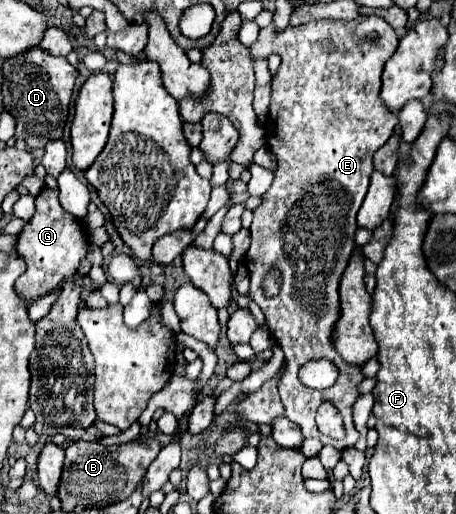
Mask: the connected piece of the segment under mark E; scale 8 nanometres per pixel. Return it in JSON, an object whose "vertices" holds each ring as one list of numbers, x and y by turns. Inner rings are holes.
{"vertices":[[372,16,372,20,360,18,354,22,330,18,312,20,300,26,288,26,282,32,278,32,272,22,270,26,260,30,258,40,250,46,252,62,268,58,270,54,278,54,282,58,280,72,272,80,270,114,264,126,266,144,276,154,278,168,270,190,264,194,264,202,254,210,254,222,250,226,252,244,246,252,246,266,250,270,252,282,250,294,252,300,262,308,272,336,276,338,278,346,284,350,286,356,286,374,282,376,278,386,286,418,300,426,304,438,318,438,322,444,330,444,338,450,354,446,360,438,360,432,356,430,352,420,352,408,360,396,358,386,364,380,364,374,362,366,348,364,340,358,330,338,340,318,340,280,356,246,356,212,366,196,370,174,374,172,372,158,374,152,388,142,398,122,396,114,386,112,384,102,380,100,380,74,386,60,396,52,396,48,398,34,386,20,380,20,378,16],[272,270,278,270,282,278,278,298,268,298,262,290,262,282],[310,358,330,358,338,366,340,378,332,388,312,390,300,382,298,370],[322,400,334,402,334,406,344,414,344,440,332,440,318,432,314,418]]}

